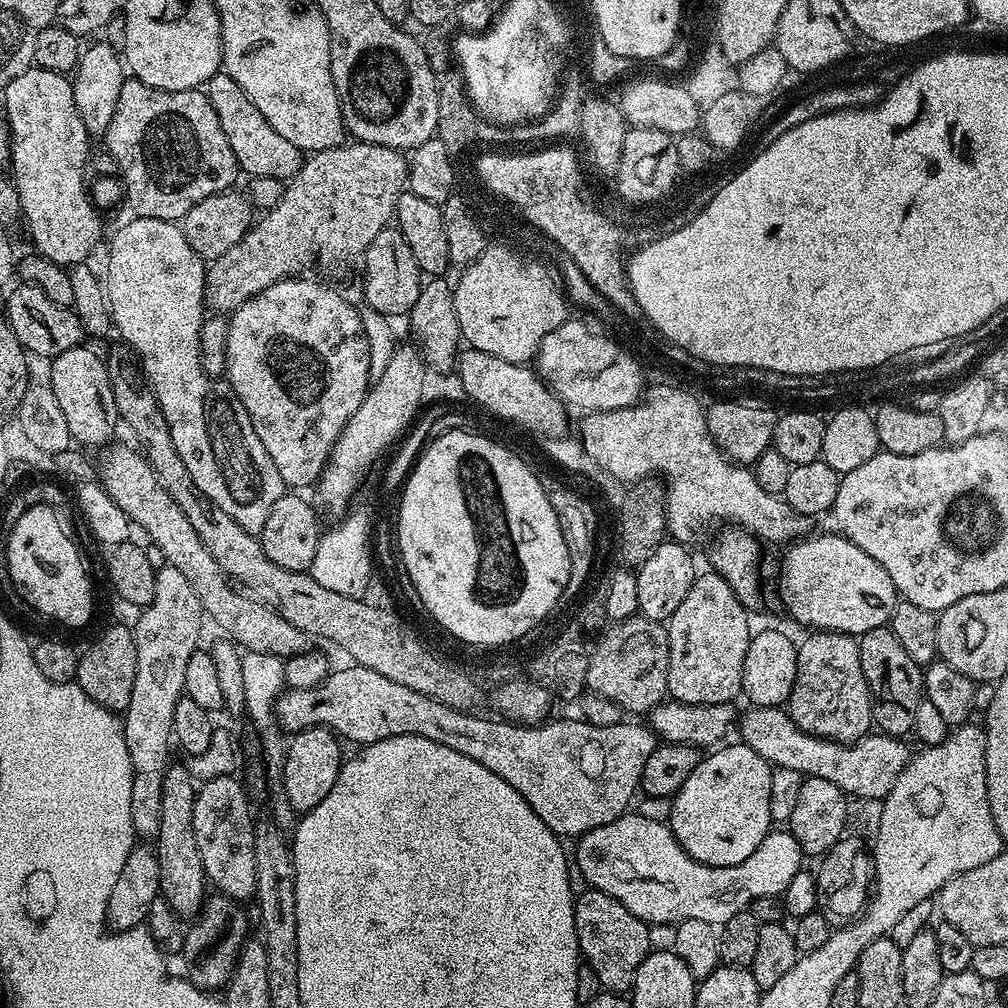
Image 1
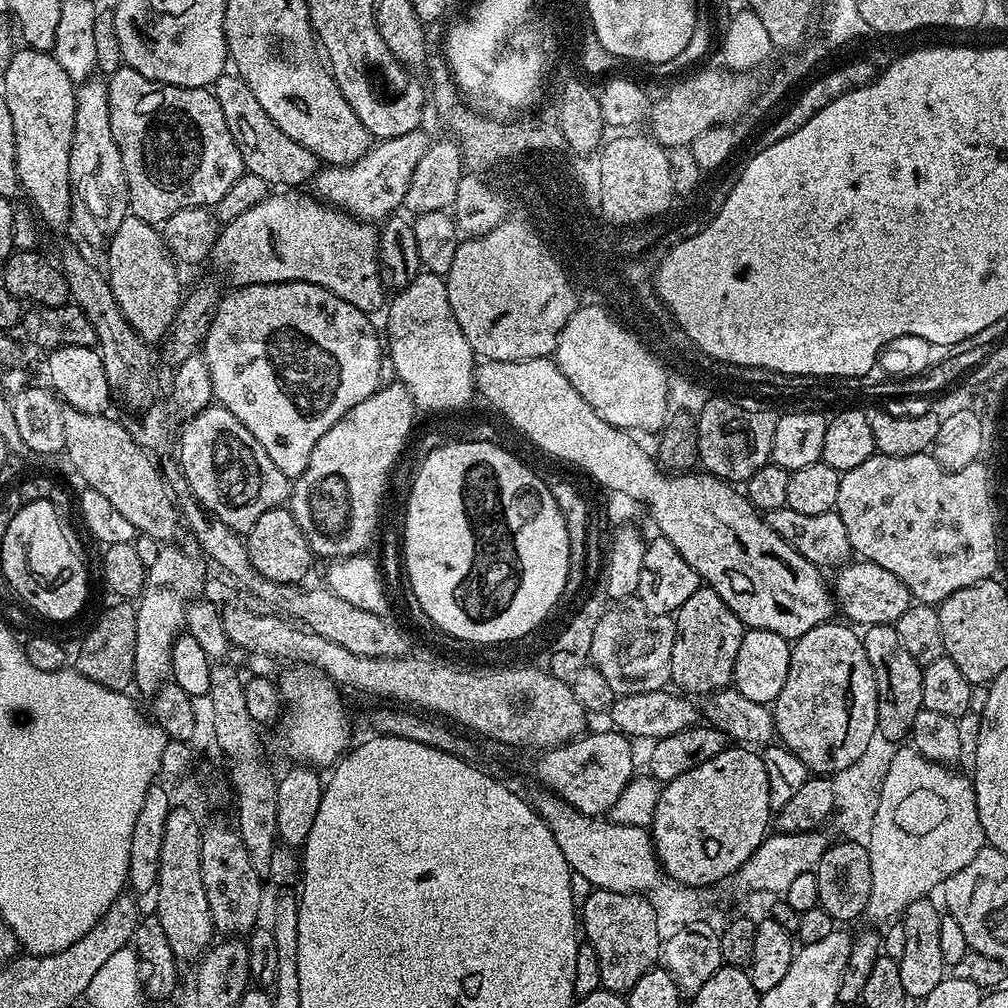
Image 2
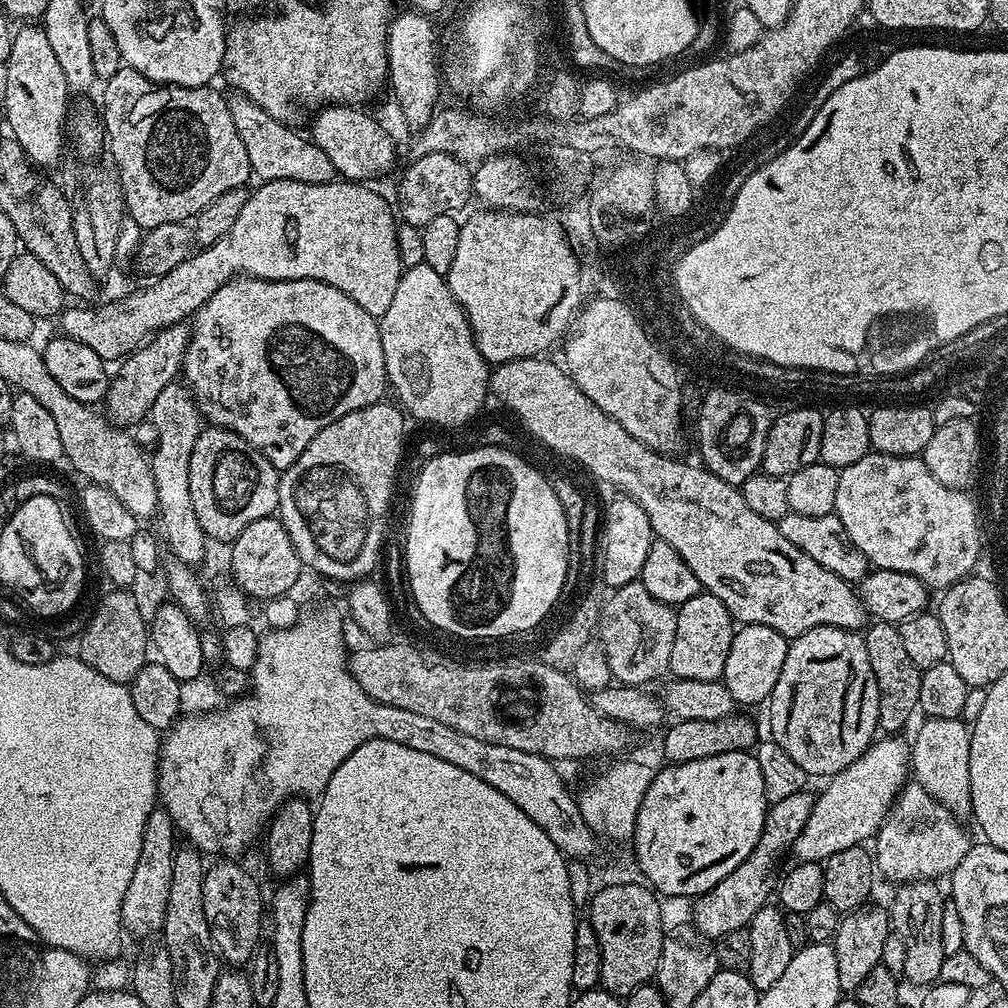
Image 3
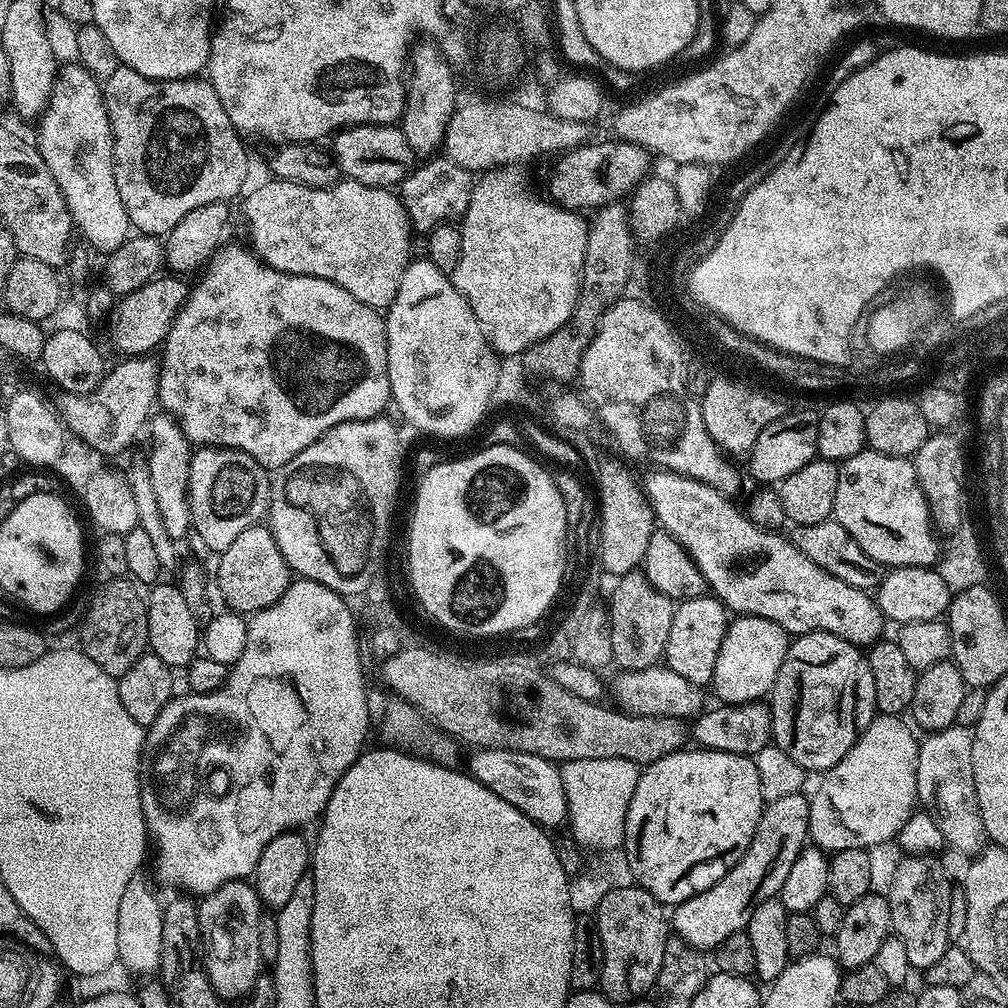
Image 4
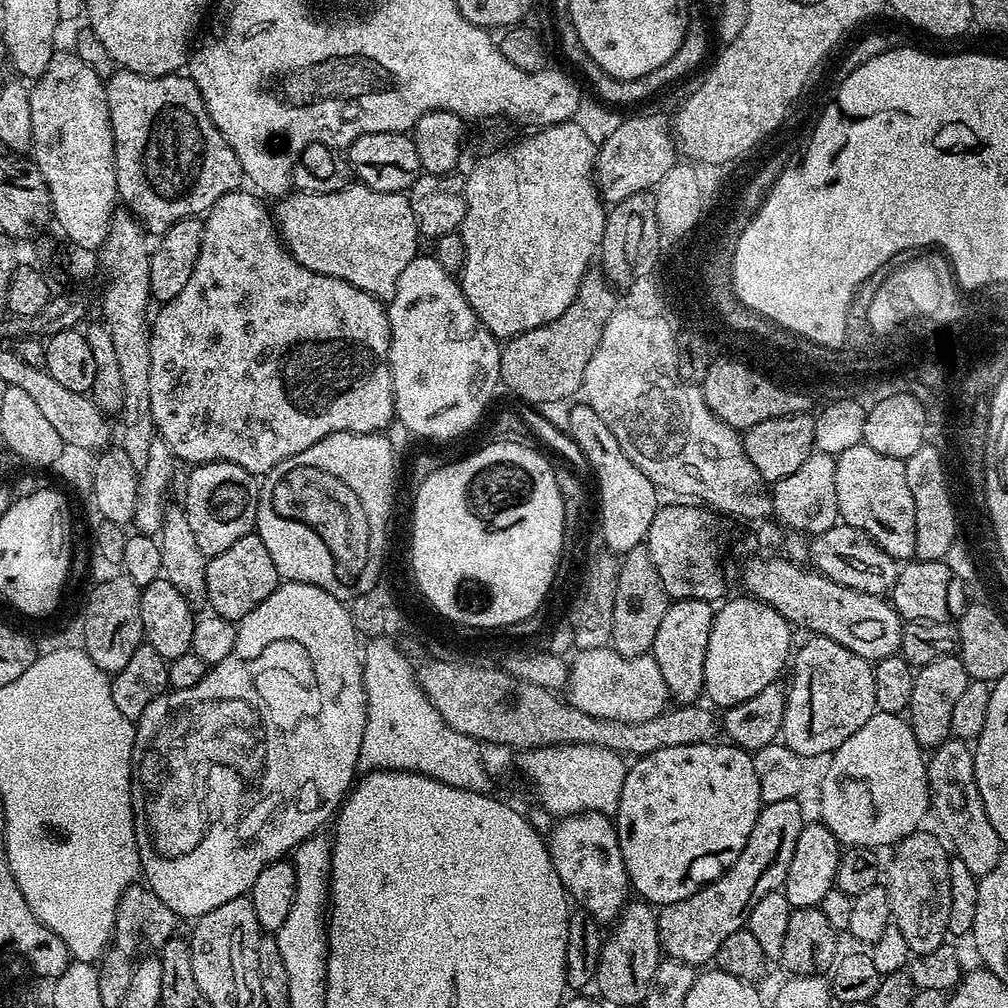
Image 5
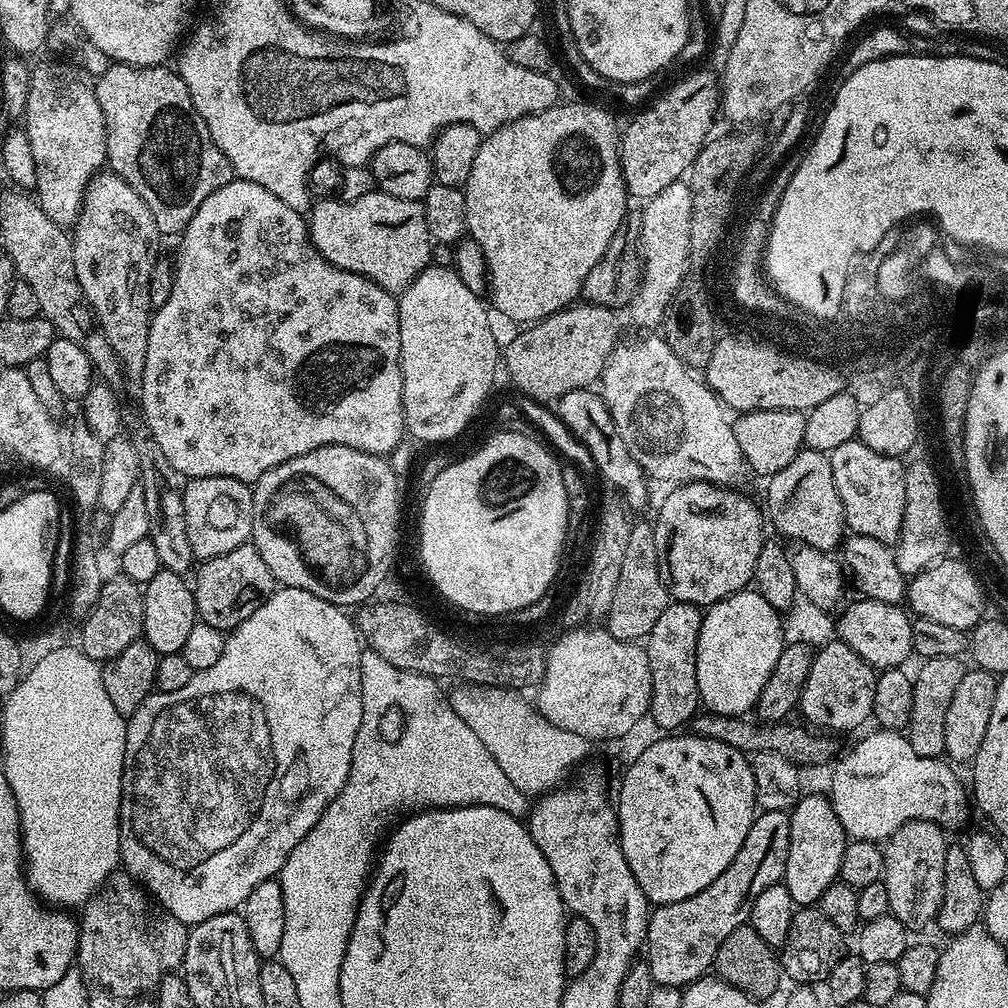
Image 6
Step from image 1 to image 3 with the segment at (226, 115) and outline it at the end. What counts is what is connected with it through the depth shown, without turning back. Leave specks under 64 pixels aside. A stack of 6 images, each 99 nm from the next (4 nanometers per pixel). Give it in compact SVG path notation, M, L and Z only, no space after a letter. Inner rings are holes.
M243 98L228 100L230 118L234 118L234 126L238 129L238 138L242 138L242 146L246 146L246 158L250 158L253 173L261 181L293 180L307 184L331 184L337 179L338 173L334 162L326 155L326 150L318 146L307 135L299 136L291 132L285 121L277 120L275 116L266 114L262 106L253 100Z

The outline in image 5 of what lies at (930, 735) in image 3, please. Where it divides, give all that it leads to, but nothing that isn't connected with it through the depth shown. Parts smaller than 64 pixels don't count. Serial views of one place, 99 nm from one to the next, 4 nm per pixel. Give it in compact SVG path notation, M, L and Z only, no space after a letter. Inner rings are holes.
M949 738L929 755L926 767L933 817L936 816L942 826L945 839L950 840L949 845L955 857L964 862L970 872L978 878L984 876L997 865L1004 845L990 823L978 791L973 749L965 741Z

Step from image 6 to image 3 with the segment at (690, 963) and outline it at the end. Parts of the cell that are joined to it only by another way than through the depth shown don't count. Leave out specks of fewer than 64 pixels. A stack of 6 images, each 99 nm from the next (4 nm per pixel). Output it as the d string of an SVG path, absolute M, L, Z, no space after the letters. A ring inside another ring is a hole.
M805 790L798 794L789 794L782 798L782 802L774 802L768 805L768 813L762 826L762 834L750 850L746 862L738 866L718 886L701 896L695 897L692 908L691 923L700 931L701 936L719 938L730 934L739 928L747 928L749 922L773 899L778 888L778 872L776 876L776 859L783 852L787 853L792 844L802 834L802 826L806 826L806 818L810 818L810 810L814 810L816 796L811 791Z

